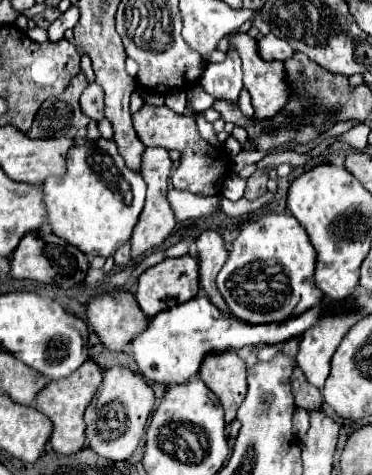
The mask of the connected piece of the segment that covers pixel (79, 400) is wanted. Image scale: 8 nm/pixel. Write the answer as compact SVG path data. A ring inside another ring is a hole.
M89 359L73 375L69 375L65 379L49 381L49 385L37 395L35 409L45 413L53 421L53 437L49 439L49 445L53 451L63 453L63 455L71 455L83 447L85 427L87 427L83 421L83 413L85 413L87 405L91 403L101 381L103 381L103 369L95 361Z

